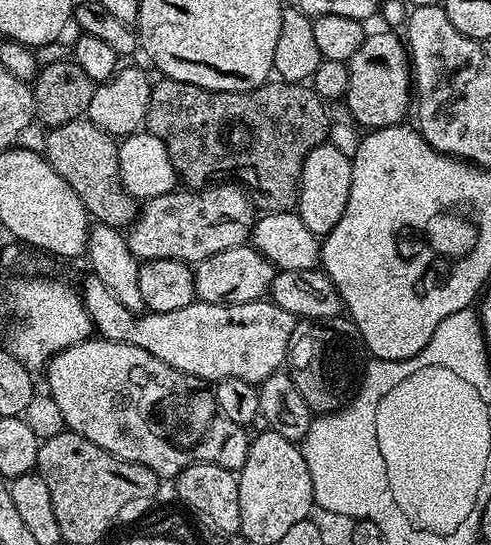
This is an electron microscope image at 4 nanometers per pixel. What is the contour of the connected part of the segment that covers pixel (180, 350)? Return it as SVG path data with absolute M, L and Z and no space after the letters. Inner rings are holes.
M92 275L86 277L86 281L79 285L79 292L85 301L89 318L93 321L94 330L106 341L122 341L128 345L143 347L151 355L155 355L155 359L167 363L170 370L177 372L178 369L189 377L198 377L199 380L210 383L223 379L241 379L260 386L261 382L266 381L271 374L278 372L286 364L295 319L271 299L223 305L195 299L187 307L179 307L179 311L166 313L145 311L138 316L127 311L127 307L123 307L123 303L119 303L115 295L111 295L111 291L107 291L103 283L99 283L97 277Z

